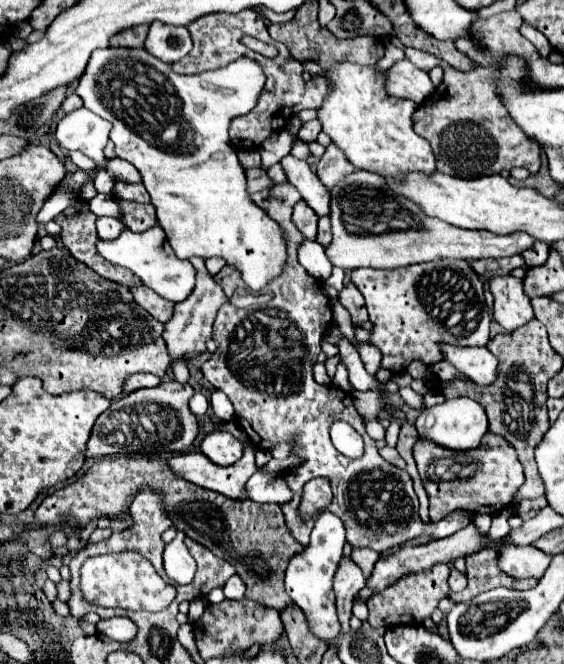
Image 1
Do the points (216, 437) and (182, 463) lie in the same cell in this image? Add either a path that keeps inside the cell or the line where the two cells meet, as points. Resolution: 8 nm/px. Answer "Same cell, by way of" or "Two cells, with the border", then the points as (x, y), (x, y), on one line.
Two cells, with the border (199, 449), (200, 453), (205, 454), (211, 462), (227, 467), (243, 457), (245, 444)

